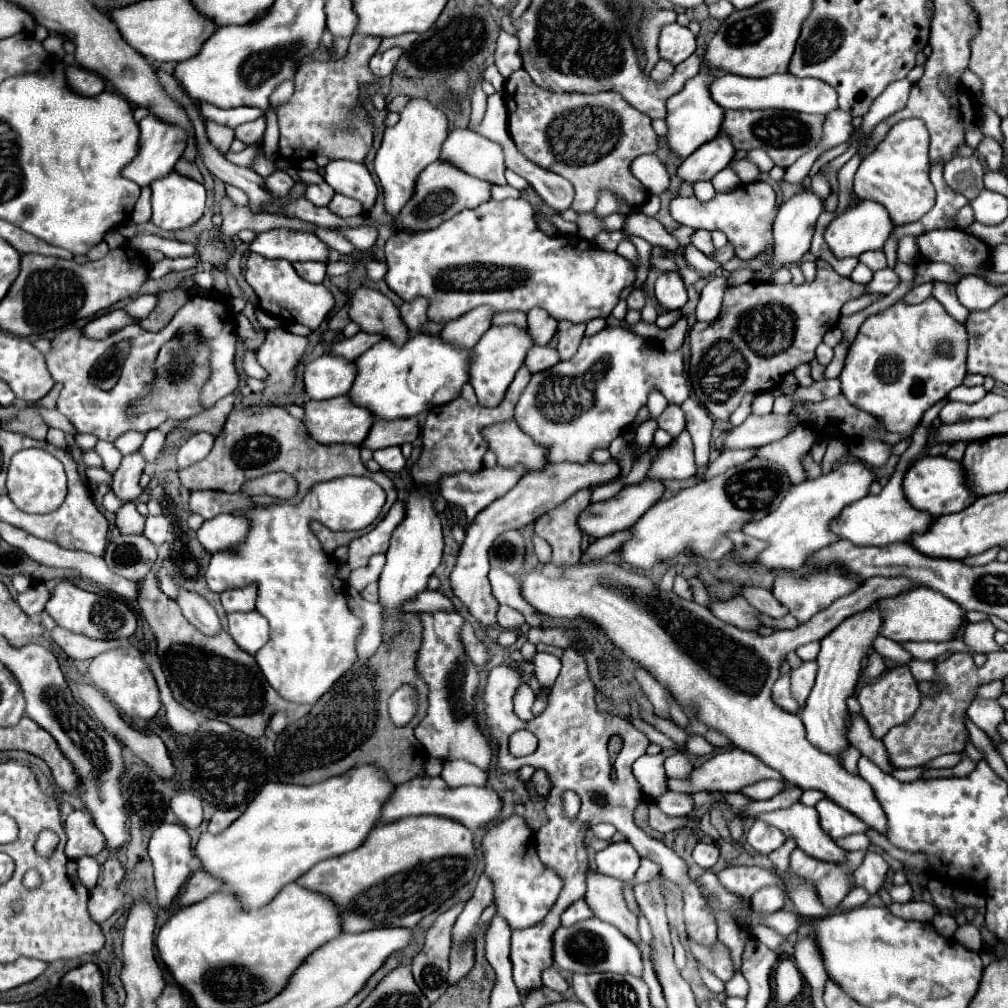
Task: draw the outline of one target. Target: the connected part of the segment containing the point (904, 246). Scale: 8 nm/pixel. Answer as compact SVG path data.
M903 237L899 241L899 249L897 249L897 261L913 265L917 263L919 253L917 253L917 245L915 245L915 237Z

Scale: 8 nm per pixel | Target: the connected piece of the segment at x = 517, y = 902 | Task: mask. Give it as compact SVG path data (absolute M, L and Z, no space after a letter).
M513 815L505 821L491 823L485 829L481 853L485 861L485 875L489 875L495 883L493 903L497 905L497 915L507 919L511 929L525 929L539 923L553 907L561 891L561 879L555 875L555 871L545 869L537 859L533 833L525 825L523 817Z

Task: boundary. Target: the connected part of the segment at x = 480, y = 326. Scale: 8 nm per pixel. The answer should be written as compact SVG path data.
M477 307L467 315L461 315L459 319L445 323L439 337L455 347L471 349L477 343L477 339L491 327L491 317L493 311L489 311L489 307Z

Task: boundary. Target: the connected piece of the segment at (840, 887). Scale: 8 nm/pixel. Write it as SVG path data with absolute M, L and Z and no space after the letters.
M801 849L791 853L791 871L799 877L811 879L819 889L819 897L827 907L837 907L851 891L851 873L861 865L865 851L845 851L845 863L827 863L809 857Z

